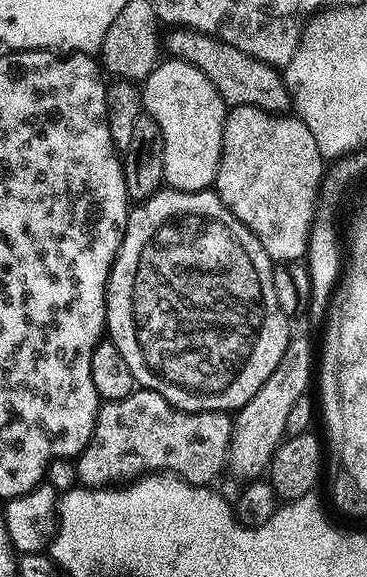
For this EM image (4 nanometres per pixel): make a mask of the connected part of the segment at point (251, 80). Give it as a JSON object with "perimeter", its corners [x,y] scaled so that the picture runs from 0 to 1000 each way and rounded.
{"perimeter":[[[471,45],[444,54],[441,87],[455,99],[515,107],[529,111],[529,118],[561,125],[624,187],[689,184],[757,198],[798,182],[796,163],[774,144],[771,127],[755,116],[659,90],[659,83],[638,83],[638,76],[616,76],[616,69],[589,66],[580,59],[540,55],[515,45]]]}

